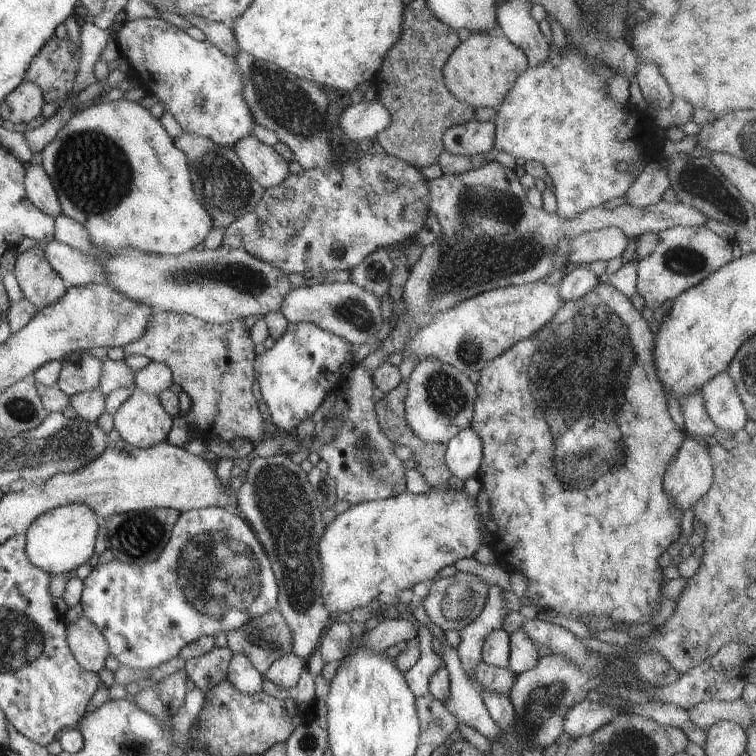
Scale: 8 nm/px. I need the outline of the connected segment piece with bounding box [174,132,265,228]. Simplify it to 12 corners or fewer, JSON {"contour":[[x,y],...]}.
{"contour":[[184,133],[193,192],[216,227],[253,212],[265,189],[233,148]]}

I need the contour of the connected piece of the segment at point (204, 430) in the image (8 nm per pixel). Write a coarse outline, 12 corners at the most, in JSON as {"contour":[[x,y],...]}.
{"contour":[[158,310],[124,359],[166,364],[198,437],[274,438],[244,319]]}

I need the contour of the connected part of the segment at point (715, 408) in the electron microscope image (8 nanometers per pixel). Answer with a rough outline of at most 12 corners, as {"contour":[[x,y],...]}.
{"contour":[[727,371],[701,388],[714,424],[734,433],[749,419]]}

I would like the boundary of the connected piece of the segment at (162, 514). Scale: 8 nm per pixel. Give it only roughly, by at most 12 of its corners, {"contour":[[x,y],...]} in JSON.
{"contour":[[167,507],[114,514],[106,548],[125,564],[155,562],[181,513]]}

